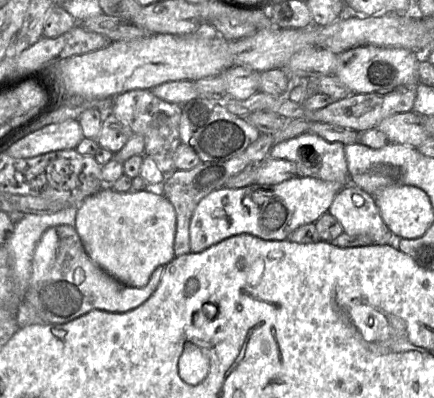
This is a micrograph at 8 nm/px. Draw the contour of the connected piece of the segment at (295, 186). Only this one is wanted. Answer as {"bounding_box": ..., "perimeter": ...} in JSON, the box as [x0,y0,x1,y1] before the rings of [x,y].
{"bounding_box":[190,177,347,253],"perimeter":[[[293,177],[278,184],[222,187],[204,197],[190,221],[190,251],[199,253],[235,235],[250,234],[268,241],[282,241],[298,227],[314,223],[328,212],[336,194],[347,185],[312,177]]]}

